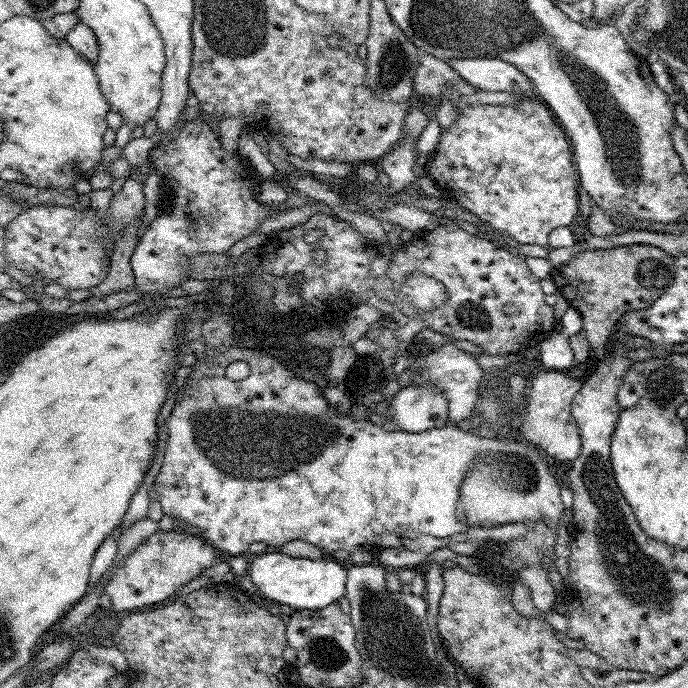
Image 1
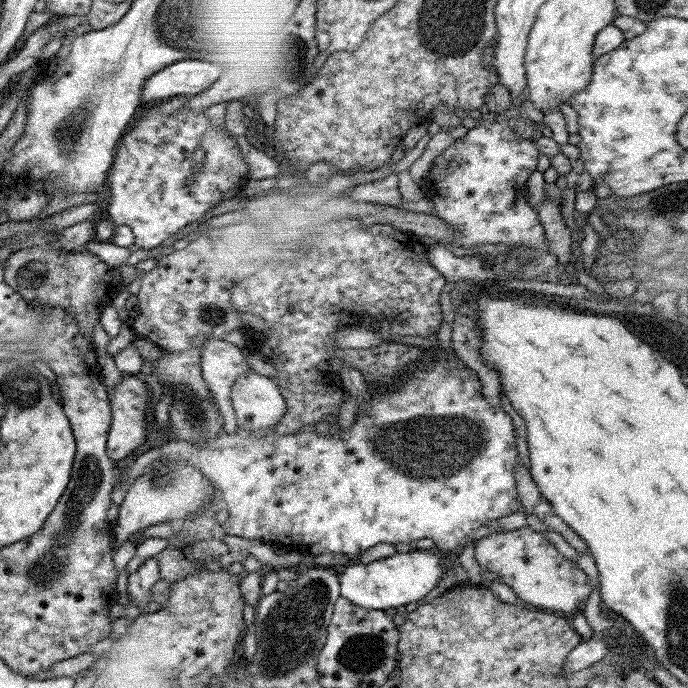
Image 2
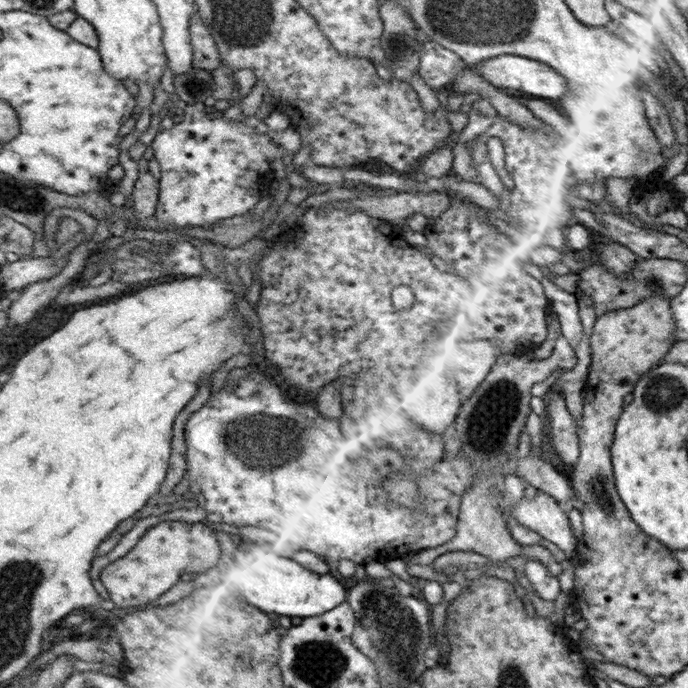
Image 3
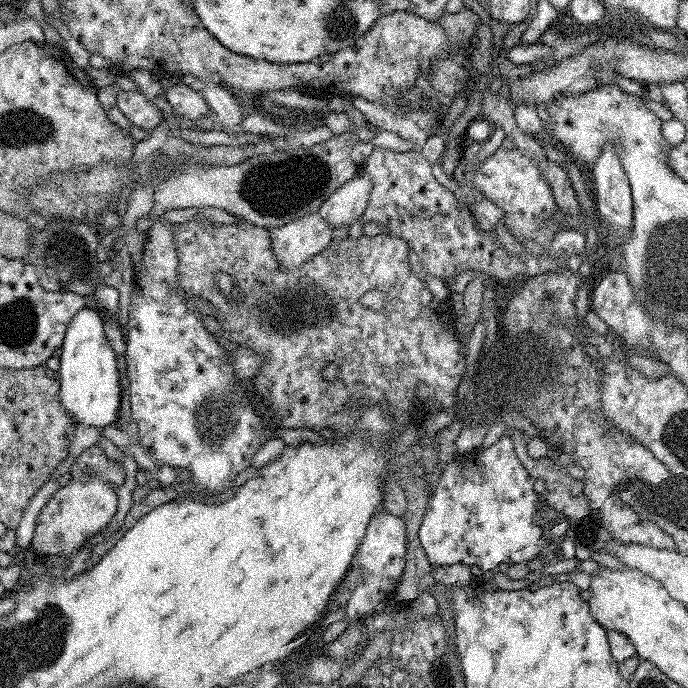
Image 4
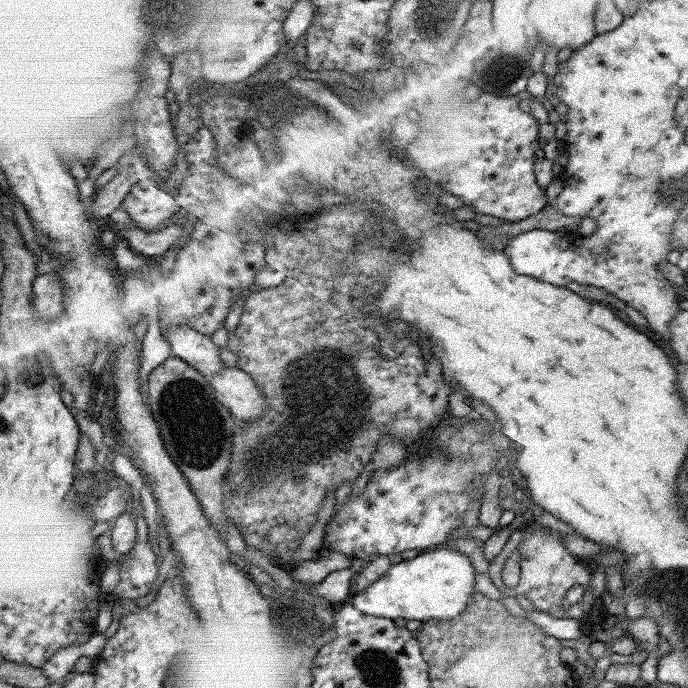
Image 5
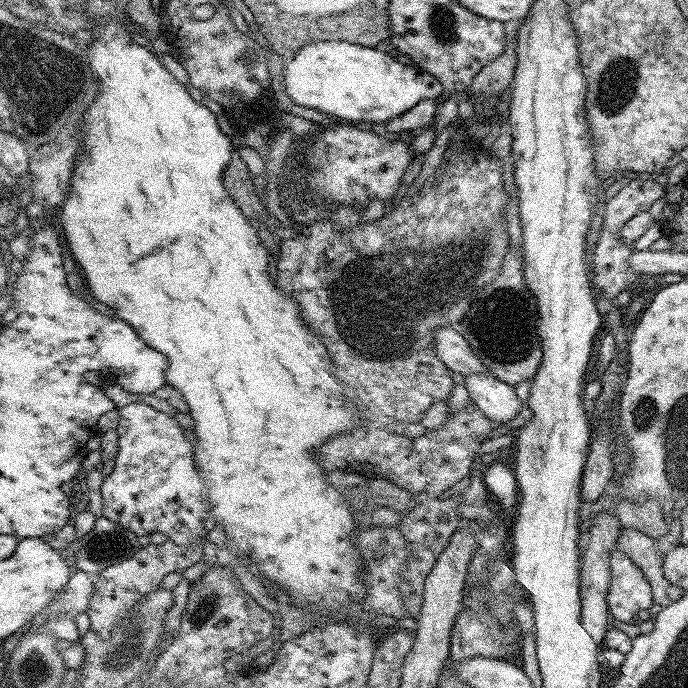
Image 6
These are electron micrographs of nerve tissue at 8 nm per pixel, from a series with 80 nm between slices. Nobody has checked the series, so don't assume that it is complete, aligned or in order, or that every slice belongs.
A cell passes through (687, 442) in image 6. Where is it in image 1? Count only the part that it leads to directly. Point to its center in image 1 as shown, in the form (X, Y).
(648, 457)

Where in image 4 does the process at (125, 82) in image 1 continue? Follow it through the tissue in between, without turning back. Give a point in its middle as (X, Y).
(662, 633)

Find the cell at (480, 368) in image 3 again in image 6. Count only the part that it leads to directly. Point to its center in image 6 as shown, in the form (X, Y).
(494, 397)

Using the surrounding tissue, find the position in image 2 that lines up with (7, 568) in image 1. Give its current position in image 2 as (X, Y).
(680, 568)

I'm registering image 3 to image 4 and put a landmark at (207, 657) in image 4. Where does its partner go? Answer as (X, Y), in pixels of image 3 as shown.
(27, 413)

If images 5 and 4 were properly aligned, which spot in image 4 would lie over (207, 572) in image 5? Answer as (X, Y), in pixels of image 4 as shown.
(133, 170)

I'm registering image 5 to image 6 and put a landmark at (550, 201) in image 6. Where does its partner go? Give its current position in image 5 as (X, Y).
(202, 552)

